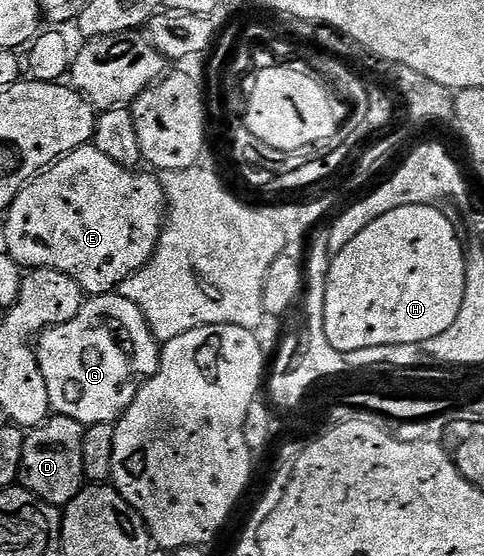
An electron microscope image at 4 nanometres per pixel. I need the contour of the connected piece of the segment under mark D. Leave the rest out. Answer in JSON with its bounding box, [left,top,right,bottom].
[19,415,86,507]

